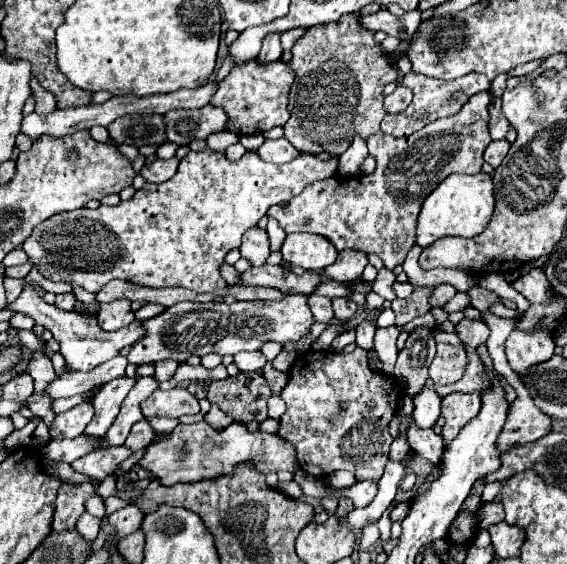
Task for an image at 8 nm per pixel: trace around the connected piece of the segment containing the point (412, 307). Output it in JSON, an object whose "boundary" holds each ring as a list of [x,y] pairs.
{"boundary":[[[414,288],[414,294],[406,300],[396,298],[392,302],[392,310],[396,314],[396,326],[402,326],[421,314],[430,312],[432,306],[428,302],[432,288]]]}

